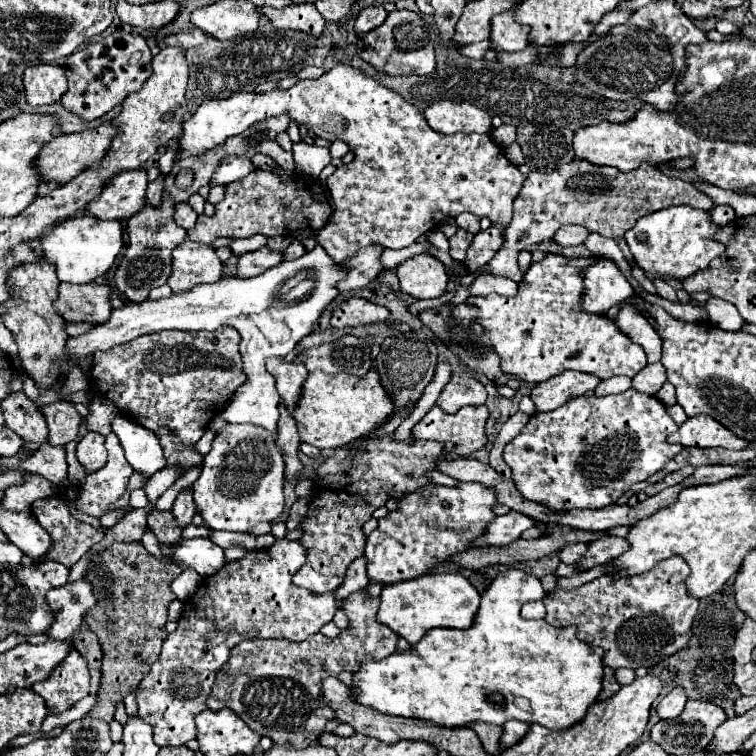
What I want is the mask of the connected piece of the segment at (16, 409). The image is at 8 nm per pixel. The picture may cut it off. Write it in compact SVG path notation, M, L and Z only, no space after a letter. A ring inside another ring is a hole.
M24 391L6 395L2 401L2 411L6 417L6 427L16 431L30 451L38 449L46 441L46 419L42 417L42 411L36 407L36 403Z

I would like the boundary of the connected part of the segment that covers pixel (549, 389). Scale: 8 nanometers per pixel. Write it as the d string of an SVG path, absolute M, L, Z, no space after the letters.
M566 371L560 373L558 377L550 377L550 381L538 383L530 399L536 403L538 411L552 411L572 397L592 393L596 385L600 383L600 377L594 377L590 373L578 373L578 371Z

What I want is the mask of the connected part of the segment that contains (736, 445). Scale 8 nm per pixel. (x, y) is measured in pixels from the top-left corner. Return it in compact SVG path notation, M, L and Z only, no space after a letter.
M710 415L688 417L676 433L668 437L670 443L680 443L684 447L726 447L726 449L744 449L748 441L742 441L730 433L724 425L714 421Z

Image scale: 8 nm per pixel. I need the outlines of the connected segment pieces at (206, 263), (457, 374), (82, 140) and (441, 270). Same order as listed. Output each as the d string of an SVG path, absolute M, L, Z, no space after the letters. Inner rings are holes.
M184 241L172 253L172 275L168 277L168 285L174 293L182 293L198 283L216 283L222 279L222 267L212 247Z
M454 371L448 385L442 389L436 405L446 413L456 413L464 405L484 405L486 389L478 377L464 371Z
M104 121L100 127L96 129L86 129L80 133L70 133L70 135L60 135L54 141L46 143L38 155L38 169L44 177L44 181L56 181L56 183L66 183L70 179L74 179L78 173L82 173L84 169L92 167L96 161L100 161L104 157L104 153L110 149L110 141L114 139L114 135L118 133L118 127L112 121Z
M416 255L396 267L400 289L414 299L440 297L448 287L446 267L432 255Z

